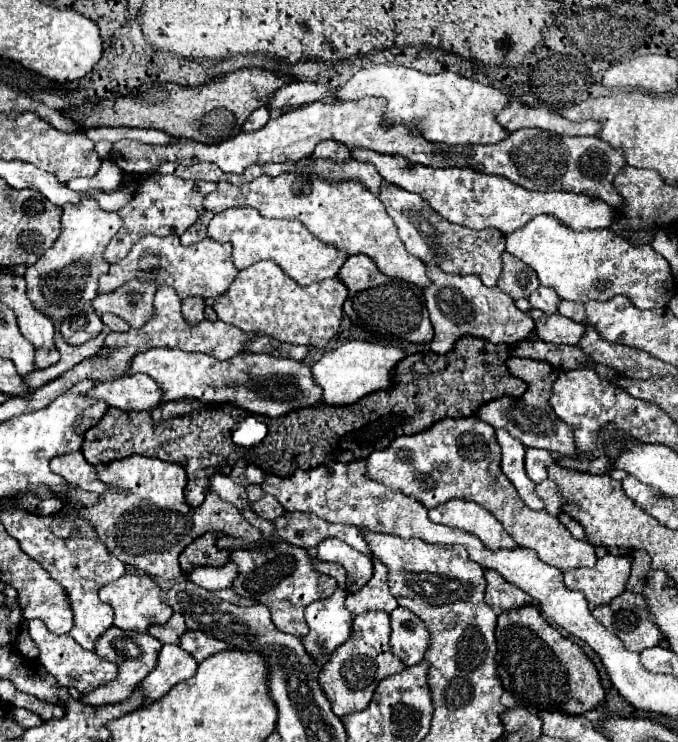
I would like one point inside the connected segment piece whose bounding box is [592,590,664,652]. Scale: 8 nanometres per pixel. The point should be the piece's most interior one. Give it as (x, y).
(627, 616)

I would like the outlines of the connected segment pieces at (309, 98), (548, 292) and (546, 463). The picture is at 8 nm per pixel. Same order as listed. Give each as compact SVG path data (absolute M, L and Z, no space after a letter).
M292 82L292 84L278 88L276 94L268 100L266 108L268 110L292 108L292 106L302 106L302 104L326 100L326 98L334 100L334 90L320 86L320 84L312 84L312 82Z
M538 286L538 290L534 290L528 300L530 300L532 308L538 308L546 314L554 314L556 308L558 308L558 302L560 302L558 294L552 288L546 288L546 286Z
M526 448L526 472L532 482L542 482L548 478L548 468L554 464L552 454L542 448Z

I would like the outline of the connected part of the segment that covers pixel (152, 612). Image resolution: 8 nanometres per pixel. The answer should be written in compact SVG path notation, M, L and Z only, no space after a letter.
M126 572L126 576L122 576L120 580L110 582L104 588L100 588L98 594L100 594L102 602L112 606L114 626L122 628L122 630L134 630L134 632L146 634L150 626L166 624L172 616L172 608L168 608L168 604L164 604L164 600L160 600L160 588L148 576L138 576L138 574Z

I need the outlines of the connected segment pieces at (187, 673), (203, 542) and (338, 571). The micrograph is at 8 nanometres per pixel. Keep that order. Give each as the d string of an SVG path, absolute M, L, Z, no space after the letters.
M162 646L158 666L140 682L140 688L144 688L144 706L166 696L178 682L192 678L196 668L198 662L194 656L184 652L180 646Z
M208 532L200 538L196 538L184 552L180 554L180 566L182 572L192 572L192 568L198 566L224 566L230 560L230 552L224 552L216 548L216 538L220 534Z
M312 558L312 560L314 560L314 568L316 568L318 572L334 576L334 578L338 580L338 588L344 588L344 582L346 582L346 572L344 572L338 564L324 564L324 562L316 560L316 558Z

